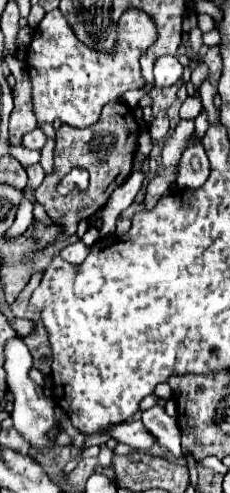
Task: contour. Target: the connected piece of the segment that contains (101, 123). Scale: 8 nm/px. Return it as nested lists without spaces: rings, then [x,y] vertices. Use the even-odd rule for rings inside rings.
[[[123,101],[107,103],[101,109],[99,121],[91,127],[75,129],[63,123],[57,129],[53,173],[45,175],[43,183],[37,187],[37,201],[45,207],[51,221],[61,227],[61,235],[53,243],[71,237],[77,231],[79,221],[95,215],[107,203],[113,189],[123,185],[123,181],[131,175],[133,157],[137,151],[137,135],[139,135],[139,125],[135,121],[135,115]],[[73,167],[83,167],[89,171],[89,189],[85,193],[71,193],[69,197],[61,197],[55,187],[59,185],[63,175],[67,175],[69,169]]]

